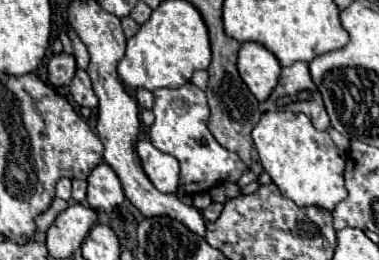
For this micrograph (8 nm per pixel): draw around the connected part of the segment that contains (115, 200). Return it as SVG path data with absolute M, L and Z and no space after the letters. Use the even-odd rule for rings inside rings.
M98 164L88 176L88 204L94 210L112 212L124 202L124 190L108 164Z

